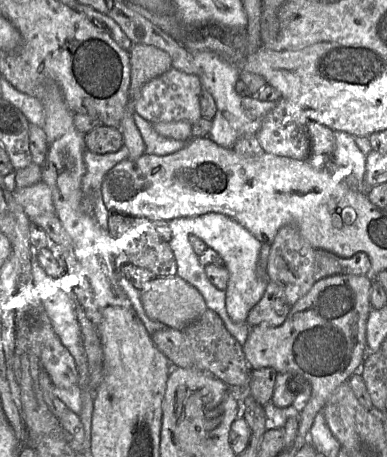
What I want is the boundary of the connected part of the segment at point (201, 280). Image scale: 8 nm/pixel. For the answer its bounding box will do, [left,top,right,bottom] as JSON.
[169,213,269,345]

